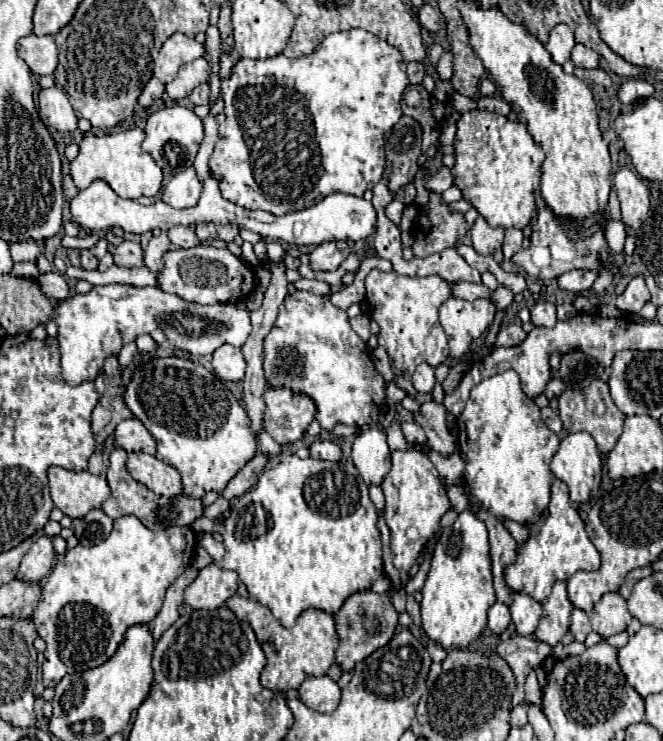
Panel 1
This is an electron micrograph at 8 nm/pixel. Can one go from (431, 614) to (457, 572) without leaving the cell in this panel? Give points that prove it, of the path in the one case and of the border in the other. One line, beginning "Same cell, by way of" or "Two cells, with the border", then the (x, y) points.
Same cell, by way of (442, 593)

